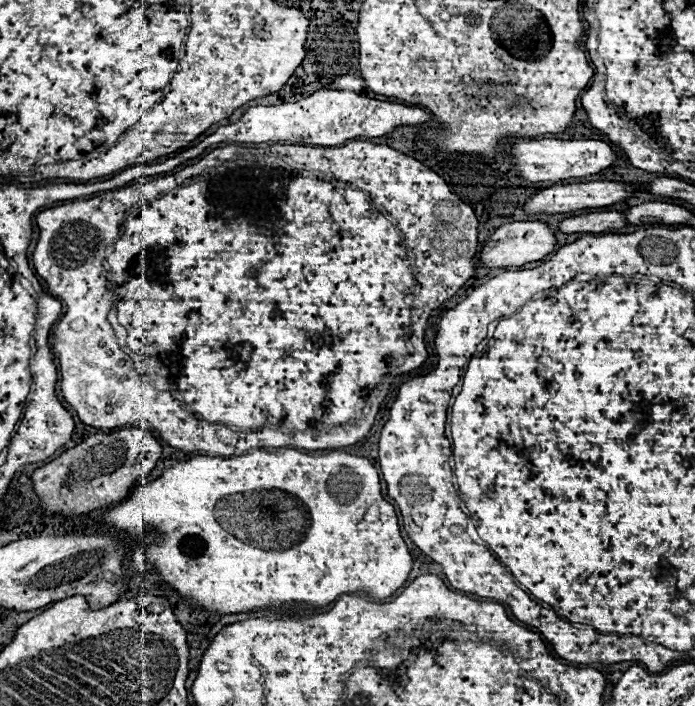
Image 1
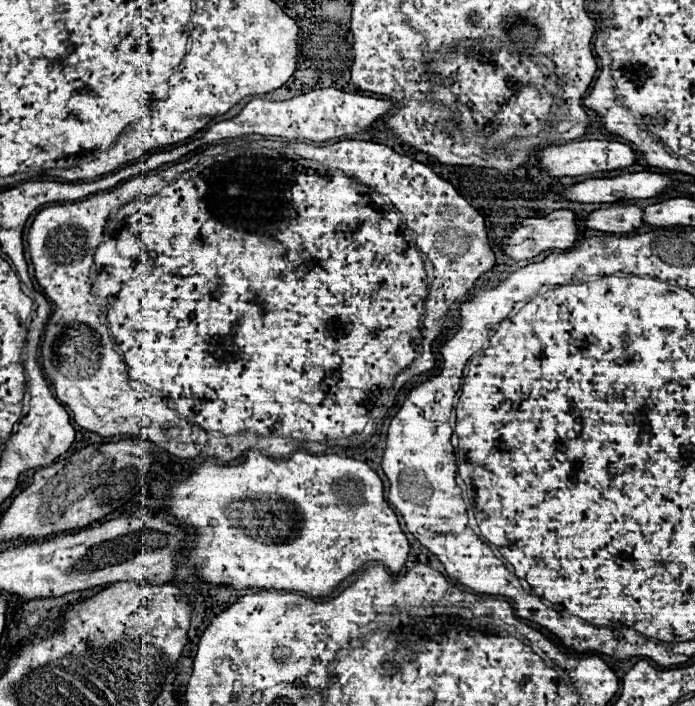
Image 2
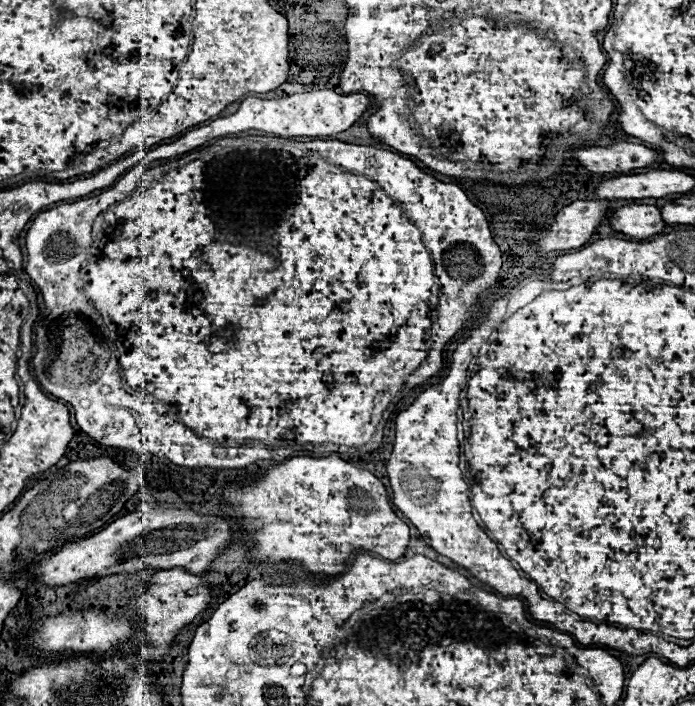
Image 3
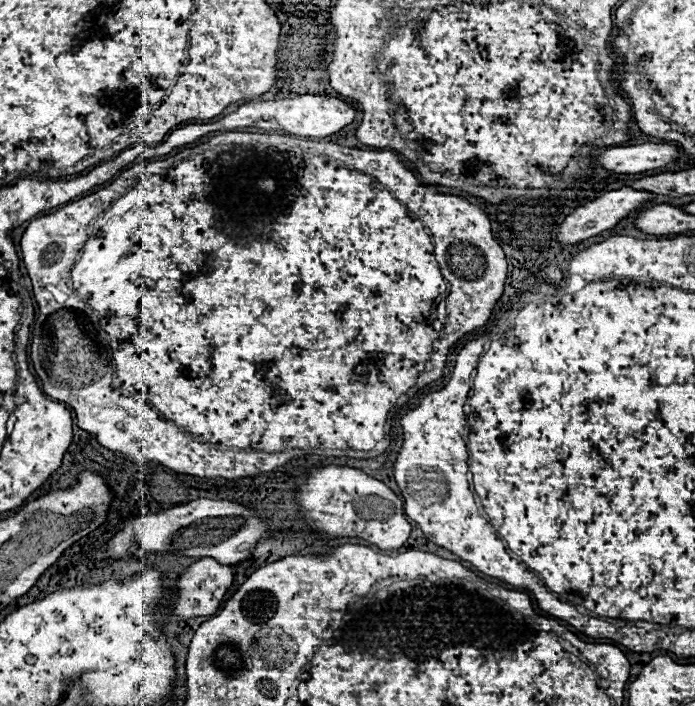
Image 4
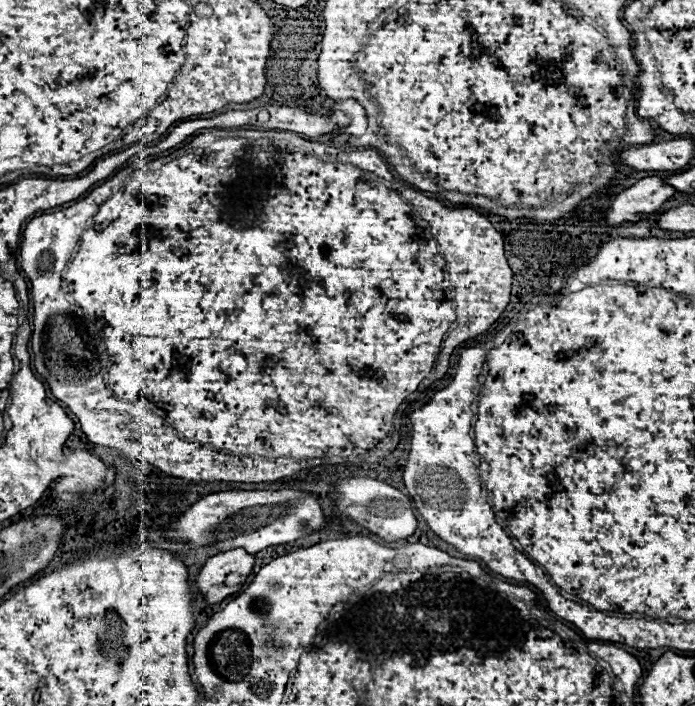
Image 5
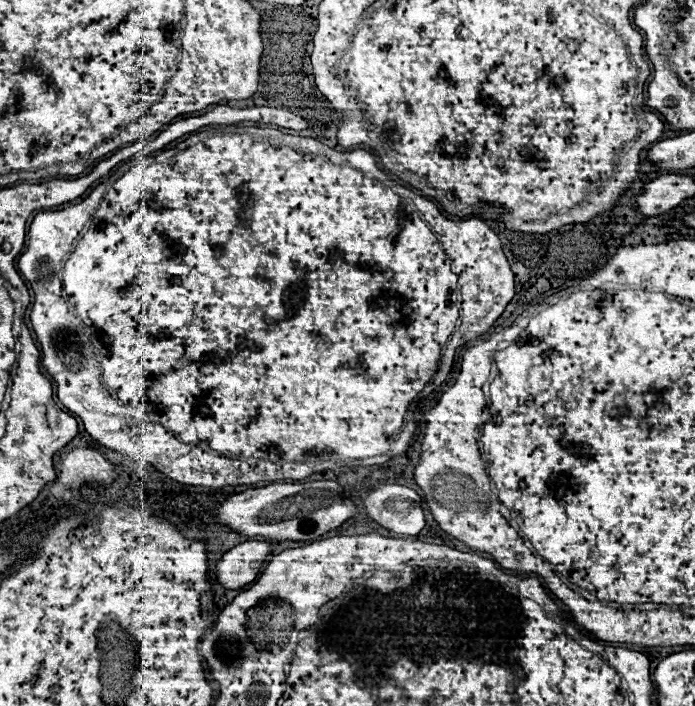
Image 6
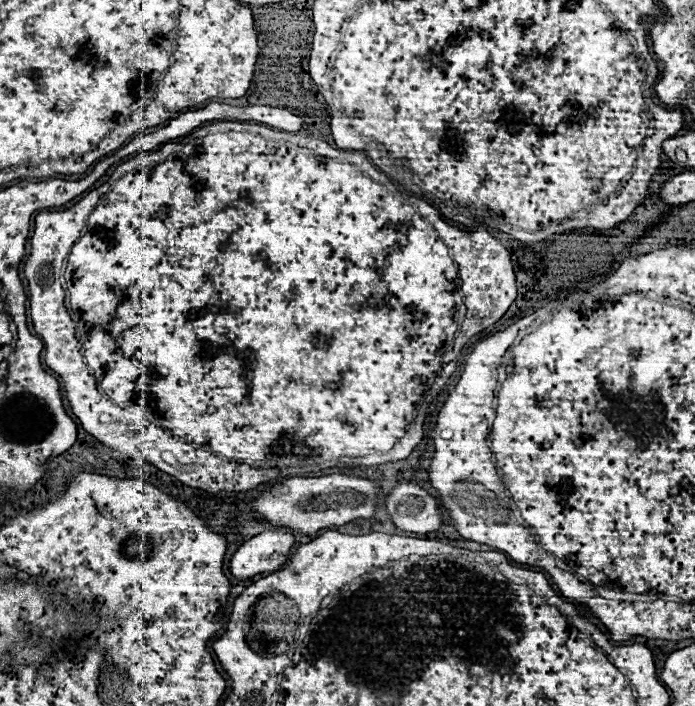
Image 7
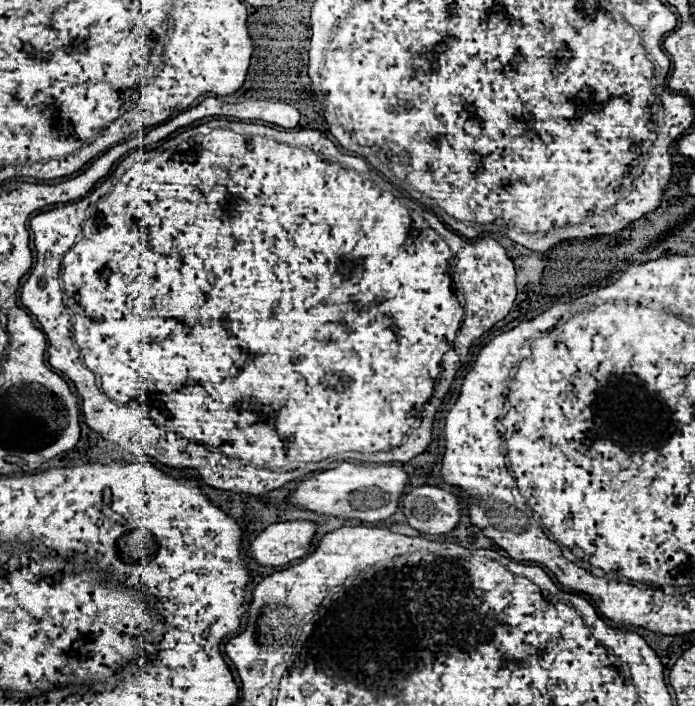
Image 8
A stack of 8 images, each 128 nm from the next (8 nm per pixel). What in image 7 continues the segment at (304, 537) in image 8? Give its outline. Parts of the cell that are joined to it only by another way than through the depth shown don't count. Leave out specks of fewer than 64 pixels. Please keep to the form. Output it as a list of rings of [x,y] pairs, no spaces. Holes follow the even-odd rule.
[[[266,530],[246,540],[230,560],[230,572],[236,578],[252,578],[262,572],[278,570],[290,558],[294,536],[284,530]]]

